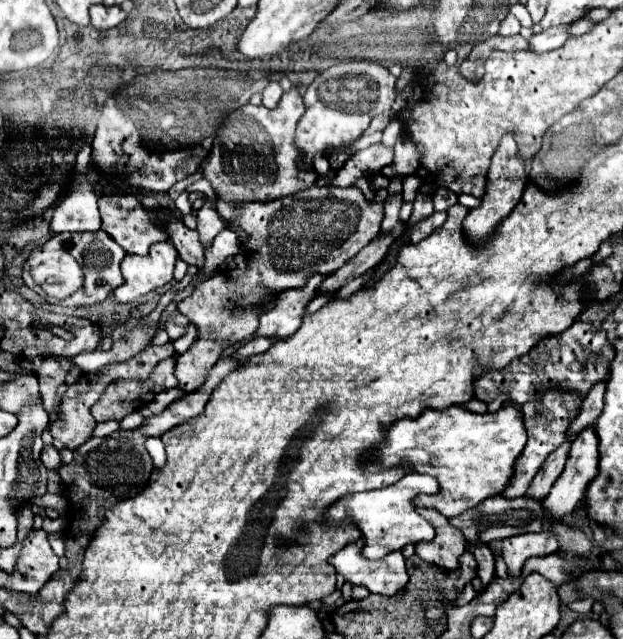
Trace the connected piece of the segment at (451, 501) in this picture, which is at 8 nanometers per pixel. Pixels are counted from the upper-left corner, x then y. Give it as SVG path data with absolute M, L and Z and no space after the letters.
M460 405L448 409L426 409L420 417L402 417L382 427L386 439L374 451L374 457L364 465L368 473L406 467L410 471L438 479L440 491L434 495L414 497L416 507L430 507L444 517L454 517L458 511L474 507L474 503L504 491L512 475L514 459L526 445L526 429L522 413L514 405L504 405L492 413L470 413Z

